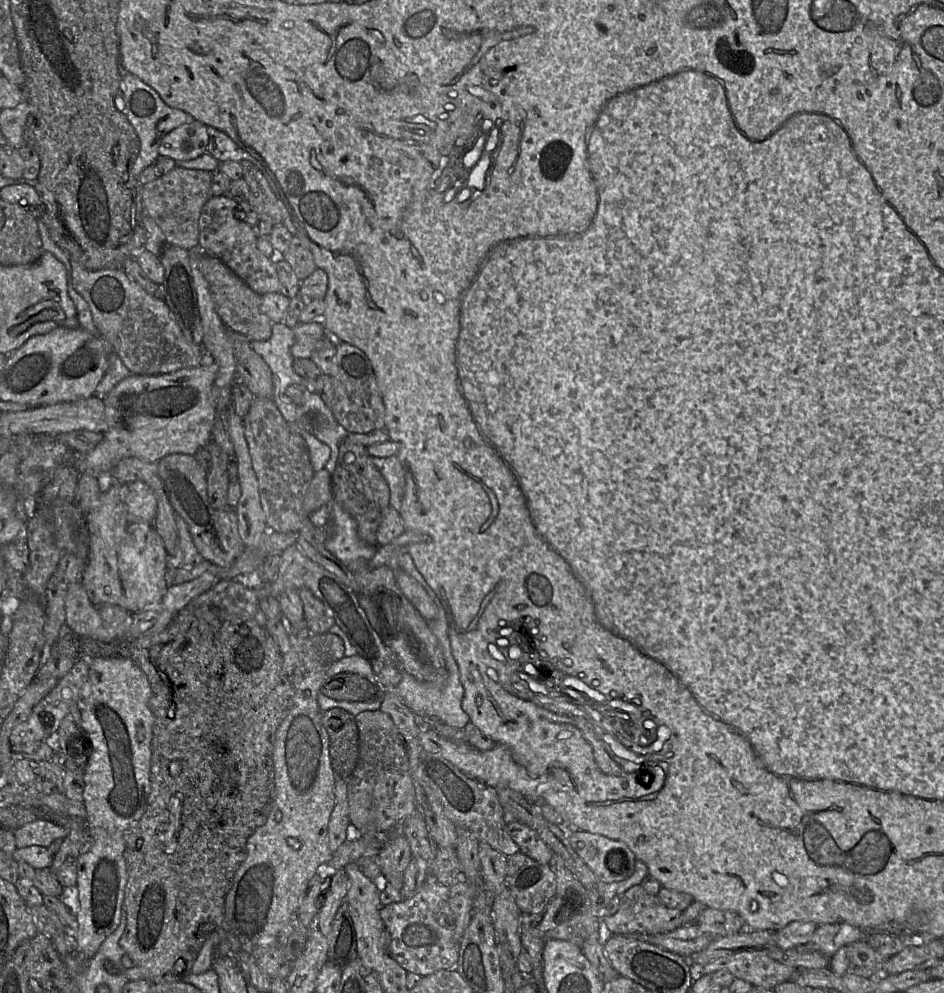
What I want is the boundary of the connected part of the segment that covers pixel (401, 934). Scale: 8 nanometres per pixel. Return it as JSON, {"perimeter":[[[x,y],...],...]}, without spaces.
{"perimeter":[[[427,875],[424,883],[411,898],[380,907],[379,914],[391,938],[388,953],[406,972],[425,977],[439,970],[455,969],[460,942],[455,941],[455,918],[449,905],[449,893],[449,889],[433,875]]]}

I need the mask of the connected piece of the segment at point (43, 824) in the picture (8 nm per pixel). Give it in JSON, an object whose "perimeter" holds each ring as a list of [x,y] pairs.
{"perimeter":[[[38,819],[14,831],[17,848],[49,847],[56,839],[64,839],[68,829],[46,819]]]}

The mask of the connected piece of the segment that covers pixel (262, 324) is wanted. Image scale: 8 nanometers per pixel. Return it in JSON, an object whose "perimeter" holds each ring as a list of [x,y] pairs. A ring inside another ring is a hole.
{"perimeter":[[[200,250],[199,269],[208,282],[216,312],[225,326],[243,334],[251,341],[265,341],[271,337],[274,322],[261,311],[261,296],[231,271],[221,260]]]}

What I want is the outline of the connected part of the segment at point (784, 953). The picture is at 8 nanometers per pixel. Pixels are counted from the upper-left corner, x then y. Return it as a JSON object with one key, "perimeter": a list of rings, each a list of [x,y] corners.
{"perimeter":[[[809,945],[797,946],[788,950],[772,946],[767,949],[767,953],[772,959],[797,969],[824,969],[829,967],[831,959]]]}

